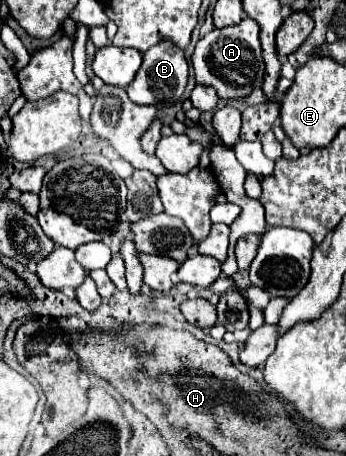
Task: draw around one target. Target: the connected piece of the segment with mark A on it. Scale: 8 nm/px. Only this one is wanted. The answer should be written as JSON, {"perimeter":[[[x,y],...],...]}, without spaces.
{"perimeter":[[[244,17],[238,25],[226,29],[214,29],[196,43],[192,65],[196,81],[216,89],[220,99],[242,99],[248,97],[256,87],[262,87],[264,59],[260,49],[260,27],[254,19]]]}

